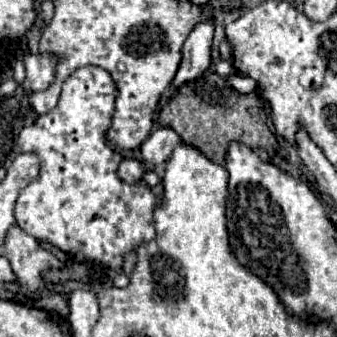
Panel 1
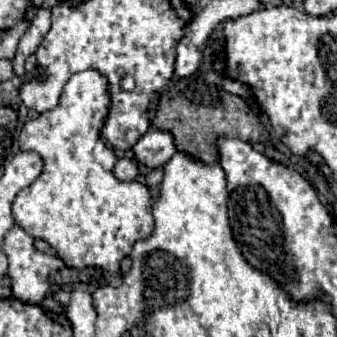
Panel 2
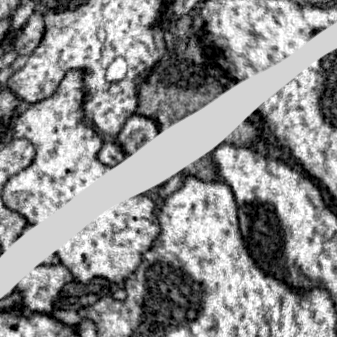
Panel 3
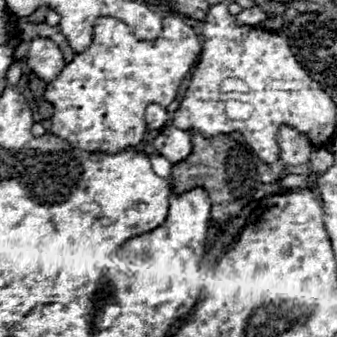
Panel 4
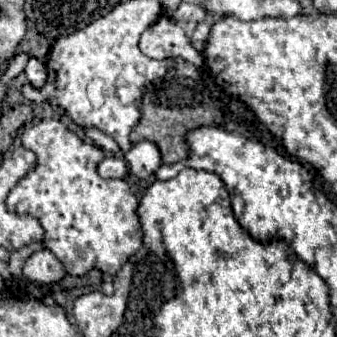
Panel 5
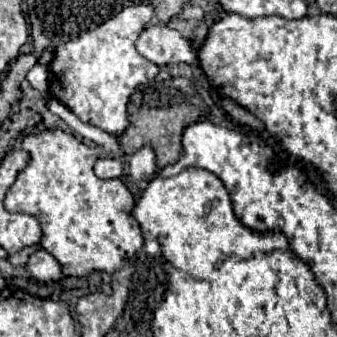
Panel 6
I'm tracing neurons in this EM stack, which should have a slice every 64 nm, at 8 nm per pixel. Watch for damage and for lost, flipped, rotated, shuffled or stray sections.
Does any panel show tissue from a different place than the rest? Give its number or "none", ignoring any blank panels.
none

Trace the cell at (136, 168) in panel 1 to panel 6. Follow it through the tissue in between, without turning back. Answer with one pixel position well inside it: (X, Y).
(105, 169)

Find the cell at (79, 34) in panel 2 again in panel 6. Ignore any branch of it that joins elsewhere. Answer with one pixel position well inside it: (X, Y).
(95, 76)

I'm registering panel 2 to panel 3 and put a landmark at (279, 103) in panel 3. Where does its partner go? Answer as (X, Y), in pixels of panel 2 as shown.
(275, 98)

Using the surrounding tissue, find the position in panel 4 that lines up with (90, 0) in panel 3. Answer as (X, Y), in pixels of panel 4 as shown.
(311, 70)

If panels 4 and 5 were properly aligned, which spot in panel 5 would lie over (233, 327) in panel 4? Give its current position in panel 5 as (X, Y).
(334, 135)

